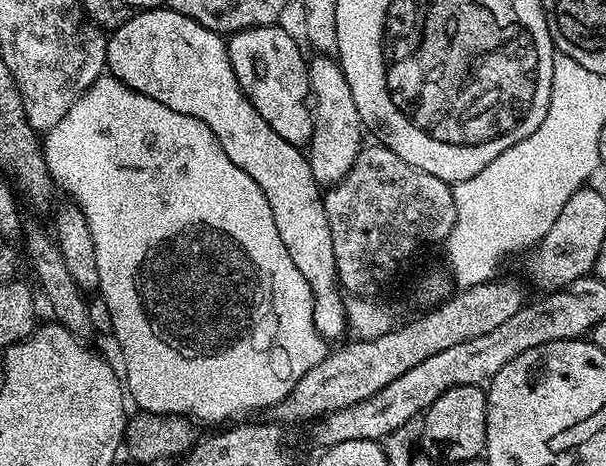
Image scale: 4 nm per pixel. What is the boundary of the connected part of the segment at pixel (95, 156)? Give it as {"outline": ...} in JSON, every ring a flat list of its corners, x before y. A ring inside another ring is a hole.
{"outline":[[103,76,74,101,58,124,45,131,41,148,55,187,61,193,63,190,71,194,73,205,78,206,86,217,92,244,96,246,96,268,100,272,98,290,112,312,112,338,118,341,122,362,126,365,124,386,139,411,180,414,198,423,222,422,249,410,262,410,265,406,266,409,272,408,294,391,304,372,316,368,316,364,326,358,327,339,316,332,314,323,314,293,312,288,308,288,308,280,300,276,300,268,292,264,292,256,288,256,288,248,284,248,280,232,276,232,276,220,272,220,272,208,268,208,264,192,260,192,256,180,252,180,244,168,236,168,236,164,228,160,228,152,220,148,208,124,192,116,184,116,184,112,176,112,176,108,168,108,168,104,152,100,152,96,128,89,119,78]]}

